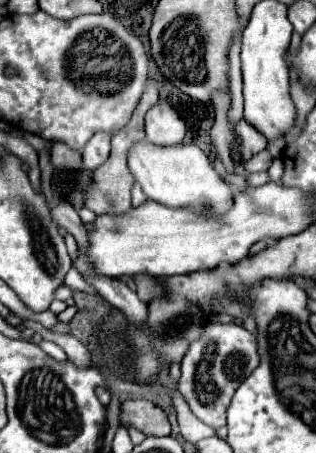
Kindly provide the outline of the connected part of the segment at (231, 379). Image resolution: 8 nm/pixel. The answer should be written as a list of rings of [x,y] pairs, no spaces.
[[[208,323],[206,331],[196,339],[182,359],[182,377],[178,381],[178,391],[184,395],[192,413],[218,429],[226,425],[226,411],[242,381],[258,367],[258,341],[242,325],[236,323]]]

